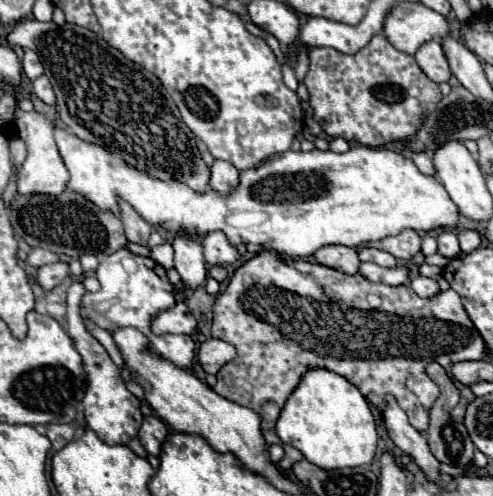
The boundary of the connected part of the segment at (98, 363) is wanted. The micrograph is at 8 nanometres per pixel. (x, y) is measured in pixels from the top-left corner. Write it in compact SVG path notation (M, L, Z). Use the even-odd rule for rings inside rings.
M73 282L71 288L67 290L67 320L69 320L67 332L73 338L75 348L83 358L83 370L87 374L87 388L85 388L85 396L83 396L85 422L87 422L87 428L93 430L105 444L127 444L131 438L137 436L141 422L143 422L143 414L139 410L139 400L121 382L119 368L109 358L103 344L97 338L93 338L91 332L85 328L85 324L79 316L79 302L81 302L83 292L85 292L85 288L81 282Z

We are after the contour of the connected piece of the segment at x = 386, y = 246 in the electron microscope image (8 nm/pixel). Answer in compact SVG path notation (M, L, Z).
M403 230L397 236L389 236L379 240L377 244L363 244L363 246L381 246L381 250L393 254L397 260L405 260L409 262L421 248L421 236L415 230Z

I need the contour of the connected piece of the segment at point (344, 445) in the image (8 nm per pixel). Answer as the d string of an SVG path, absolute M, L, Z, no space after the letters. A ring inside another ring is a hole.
M311 368L287 398L275 430L281 442L295 446L311 464L319 468L353 468L371 464L377 454L377 424L361 394L345 376L327 368Z

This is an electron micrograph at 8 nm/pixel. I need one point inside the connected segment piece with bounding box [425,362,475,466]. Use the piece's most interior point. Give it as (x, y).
(450, 442)

